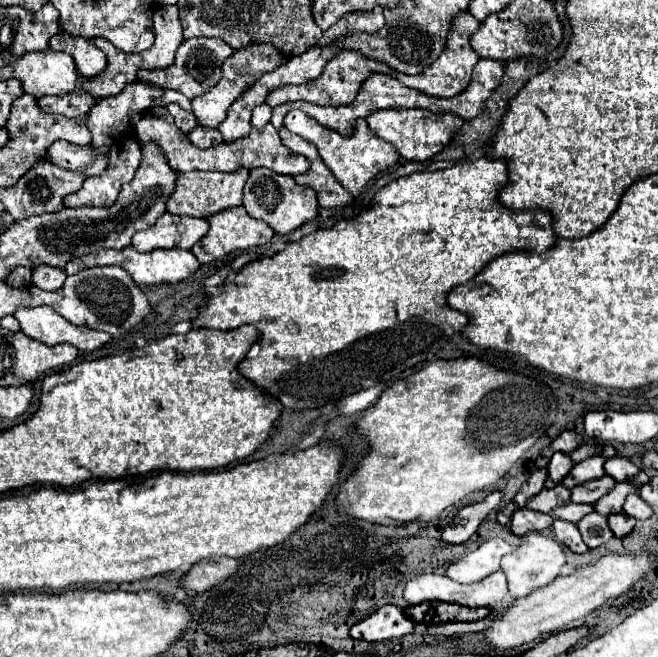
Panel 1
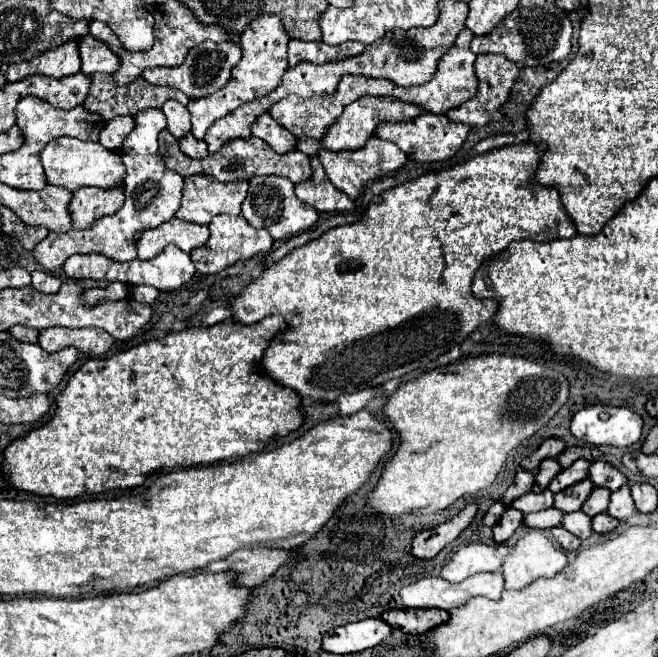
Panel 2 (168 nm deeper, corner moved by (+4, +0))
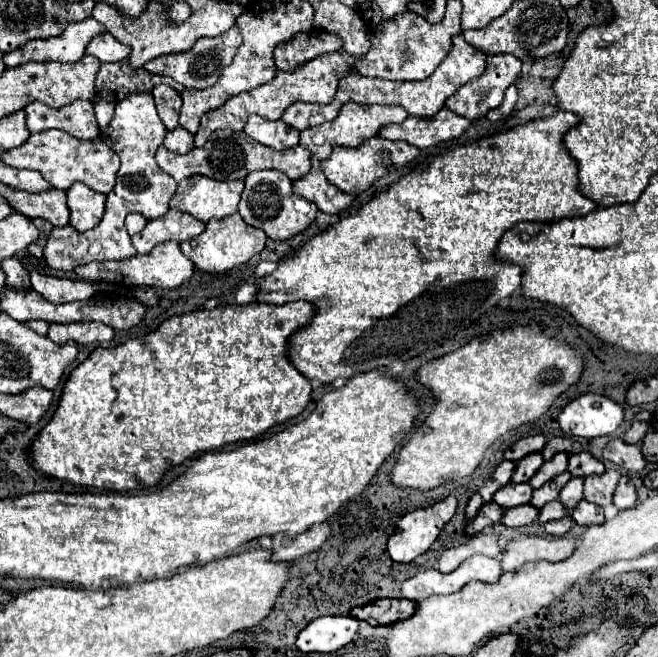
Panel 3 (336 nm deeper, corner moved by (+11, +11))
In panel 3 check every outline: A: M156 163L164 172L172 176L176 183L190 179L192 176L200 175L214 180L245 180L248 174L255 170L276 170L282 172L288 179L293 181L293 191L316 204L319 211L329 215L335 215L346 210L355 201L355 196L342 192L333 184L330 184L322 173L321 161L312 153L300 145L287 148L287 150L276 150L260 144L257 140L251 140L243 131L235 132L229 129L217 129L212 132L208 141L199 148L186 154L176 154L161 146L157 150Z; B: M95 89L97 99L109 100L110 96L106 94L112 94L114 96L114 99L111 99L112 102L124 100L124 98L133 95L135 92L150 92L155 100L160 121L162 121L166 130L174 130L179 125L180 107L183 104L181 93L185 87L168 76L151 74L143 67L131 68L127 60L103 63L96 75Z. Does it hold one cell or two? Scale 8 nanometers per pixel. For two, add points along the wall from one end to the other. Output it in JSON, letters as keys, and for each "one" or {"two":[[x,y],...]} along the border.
{"A":{"two":[[312,155],[310,157],[310,169],[293,181]]},"B":{"two":[[151,92],[159,83],[166,83],[180,93]]}}

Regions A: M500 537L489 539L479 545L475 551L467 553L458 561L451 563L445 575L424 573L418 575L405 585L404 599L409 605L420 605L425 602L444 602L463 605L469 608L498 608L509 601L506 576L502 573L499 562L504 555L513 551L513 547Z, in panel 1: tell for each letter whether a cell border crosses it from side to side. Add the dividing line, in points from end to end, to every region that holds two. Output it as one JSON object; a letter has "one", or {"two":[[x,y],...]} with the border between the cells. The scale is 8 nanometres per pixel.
{"A":{"two":[[498,570],[470,583],[460,583],[445,576]]}}

